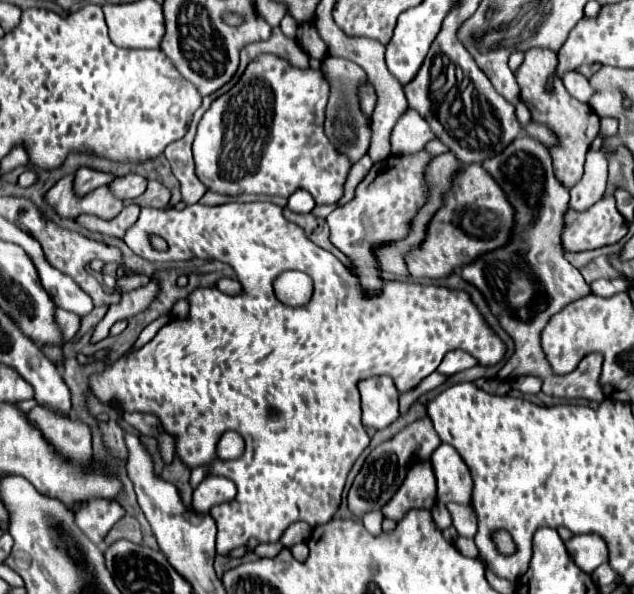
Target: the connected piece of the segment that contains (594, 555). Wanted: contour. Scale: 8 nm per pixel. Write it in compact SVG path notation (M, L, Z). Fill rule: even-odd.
M580 534L572 536L566 542L568 554L574 560L574 564L586 572L592 574L600 564L608 560L608 548L602 538L596 538L596 534Z

